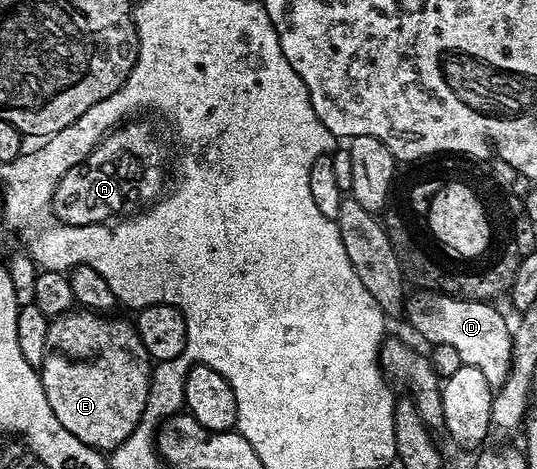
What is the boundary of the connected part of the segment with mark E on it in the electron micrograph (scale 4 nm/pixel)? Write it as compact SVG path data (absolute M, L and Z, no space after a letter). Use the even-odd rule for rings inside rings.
M73 308L67 314L60 314L57 318L51 319L46 332L46 356L44 362L38 367L42 388L46 392L46 400L50 400L50 408L54 408L54 416L58 416L58 424L62 424L62 428L66 428L66 432L70 432L70 436L78 436L78 440L82 440L82 444L101 452L110 452L114 448L118 448L118 444L122 444L122 440L126 440L126 436L130 436L130 432L134 432L134 428L140 422L142 412L146 408L148 389L152 386L153 363L138 336L135 325L129 319L127 322L124 318L112 317L116 316L98 314L83 308Z

